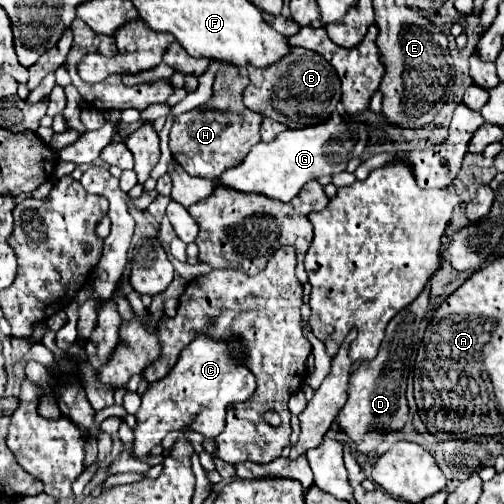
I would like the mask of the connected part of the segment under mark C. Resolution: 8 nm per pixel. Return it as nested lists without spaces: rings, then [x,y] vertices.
[[[197,336],[183,352],[175,368],[161,380],[153,382],[147,386],[145,394],[141,396],[141,408],[137,410],[137,426],[133,428],[133,454],[135,456],[147,456],[153,446],[161,444],[167,432],[171,430],[185,430],[191,428],[205,438],[215,438],[223,432],[223,422],[225,422],[225,406],[231,402],[245,402],[253,396],[255,392],[255,376],[243,368],[241,364],[235,362],[237,358],[231,356],[229,344],[225,340],[211,340],[209,336]]]

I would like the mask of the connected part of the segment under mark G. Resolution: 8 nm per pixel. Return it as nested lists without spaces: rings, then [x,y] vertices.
[[[335,114],[331,116],[331,120],[327,120],[327,124],[285,130],[271,144],[255,144],[245,160],[235,168],[227,168],[215,180],[215,184],[233,188],[237,192],[263,194],[279,202],[291,202],[309,180],[317,180],[325,174],[343,172],[347,168],[347,160],[363,152],[363,148],[367,146],[367,136],[369,128],[365,124],[343,124],[341,116]]]

